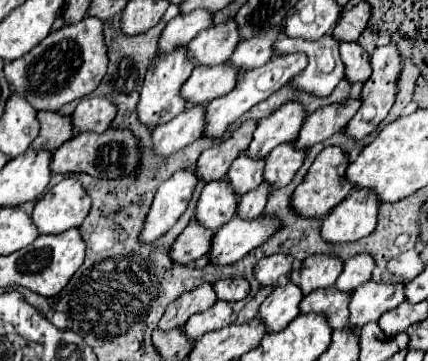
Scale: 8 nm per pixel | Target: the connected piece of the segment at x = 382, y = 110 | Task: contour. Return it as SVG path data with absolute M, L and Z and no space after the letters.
M391 43L391 45L377 47L373 51L369 63L371 63L373 73L371 73L369 81L363 85L363 91L361 91L361 97L359 97L361 99L361 107L359 107L359 111L355 113L355 117L349 121L349 125L345 129L345 133L353 141L361 141L367 135L371 135L379 127L379 123L387 117L387 113L389 113L389 109L391 109L393 101L395 101L395 79L397 79L397 75L401 71L401 59L399 59L399 53L397 53L395 45Z

